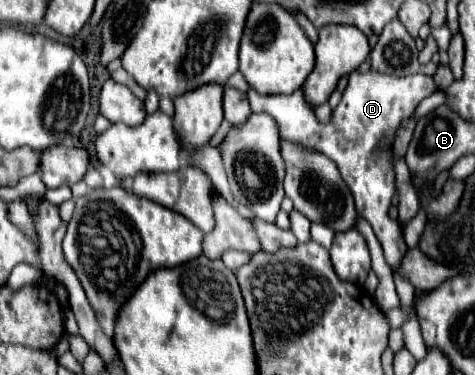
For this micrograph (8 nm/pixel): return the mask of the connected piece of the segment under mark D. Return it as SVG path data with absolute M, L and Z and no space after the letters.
M354 70L344 90L342 102L332 112L330 124L320 124L316 120L312 108L308 108L304 102L302 90L296 90L292 94L262 96L254 92L254 88L250 88L248 100L252 112L266 112L274 118L280 136L288 138L290 142L298 142L302 146L314 148L326 154L330 160L334 160L344 182L354 194L358 214L362 214L370 224L382 224L382 176L392 174L392 166L386 154L382 156L374 154L376 146L384 136L392 138L400 122L411 116L418 104L434 92L436 92L436 84L432 76L412 74L400 77L374 72L374 70L368 72Z

